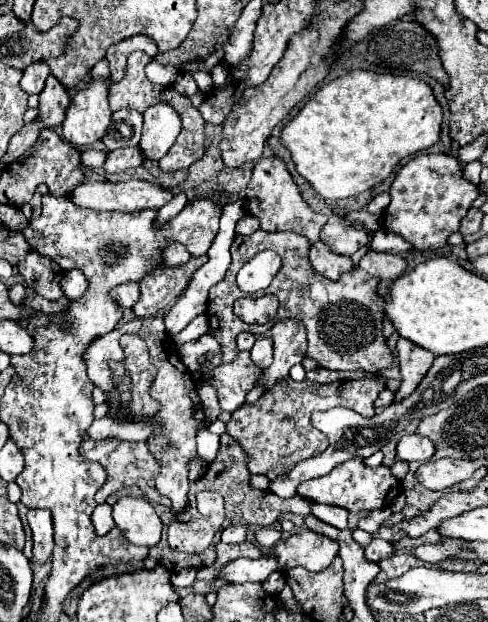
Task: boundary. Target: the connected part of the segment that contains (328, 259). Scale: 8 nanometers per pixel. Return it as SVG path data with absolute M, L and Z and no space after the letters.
M317 242L315 246L311 246L309 250L309 262L311 268L329 278L329 280L339 280L343 272L353 270L353 264L347 256L339 256L339 254L331 254L331 250L327 250L327 246L323 246L323 242Z

